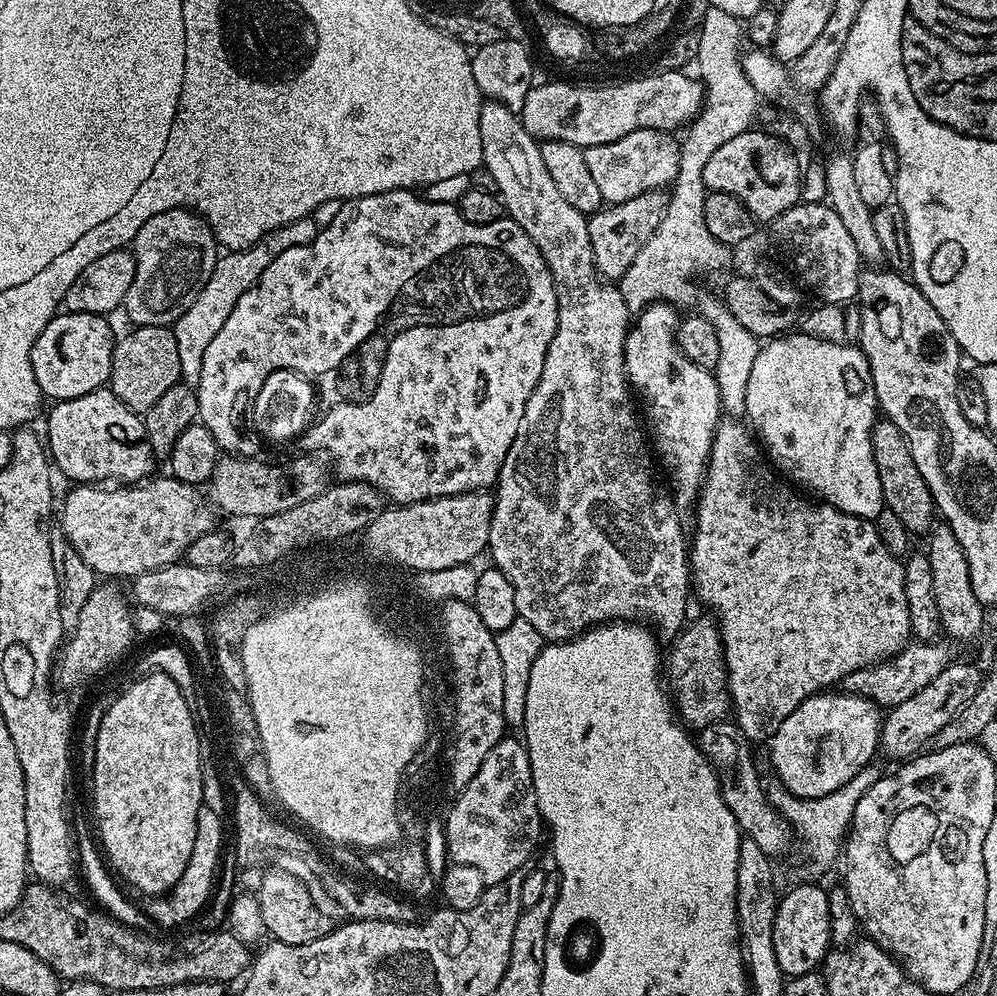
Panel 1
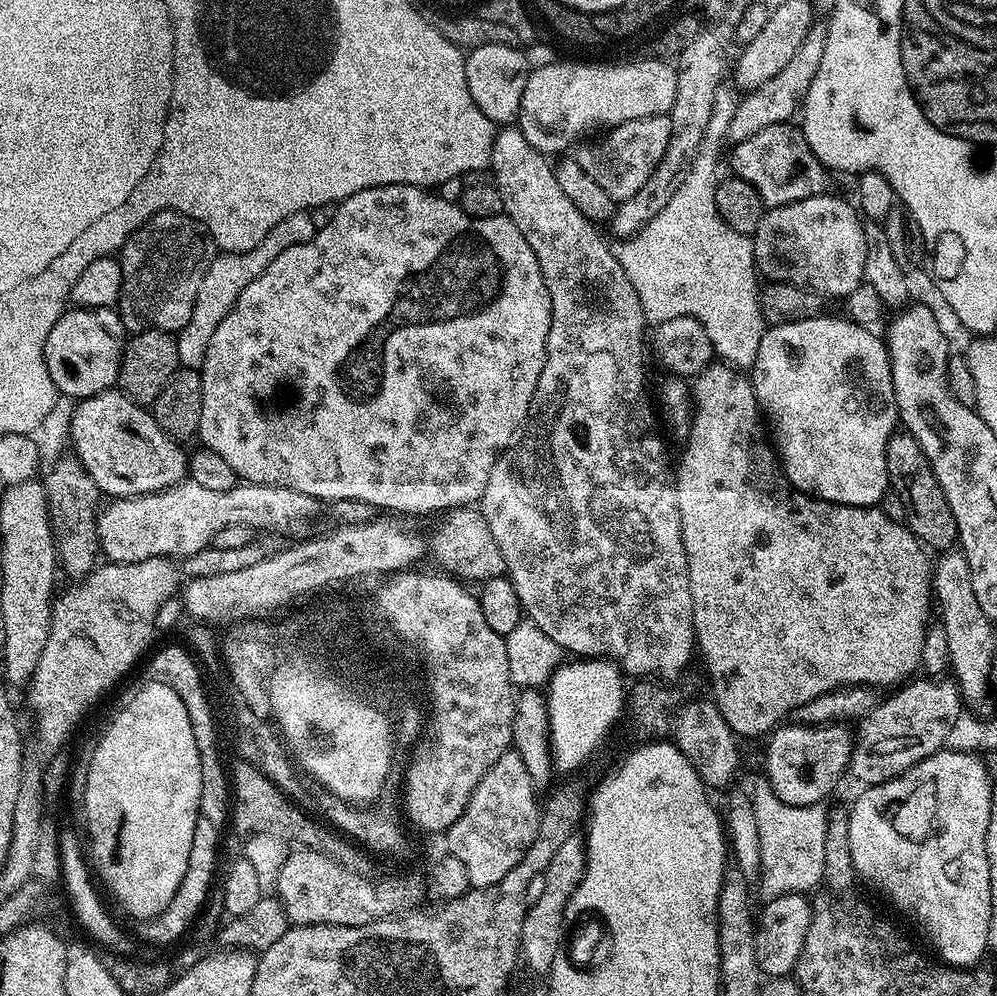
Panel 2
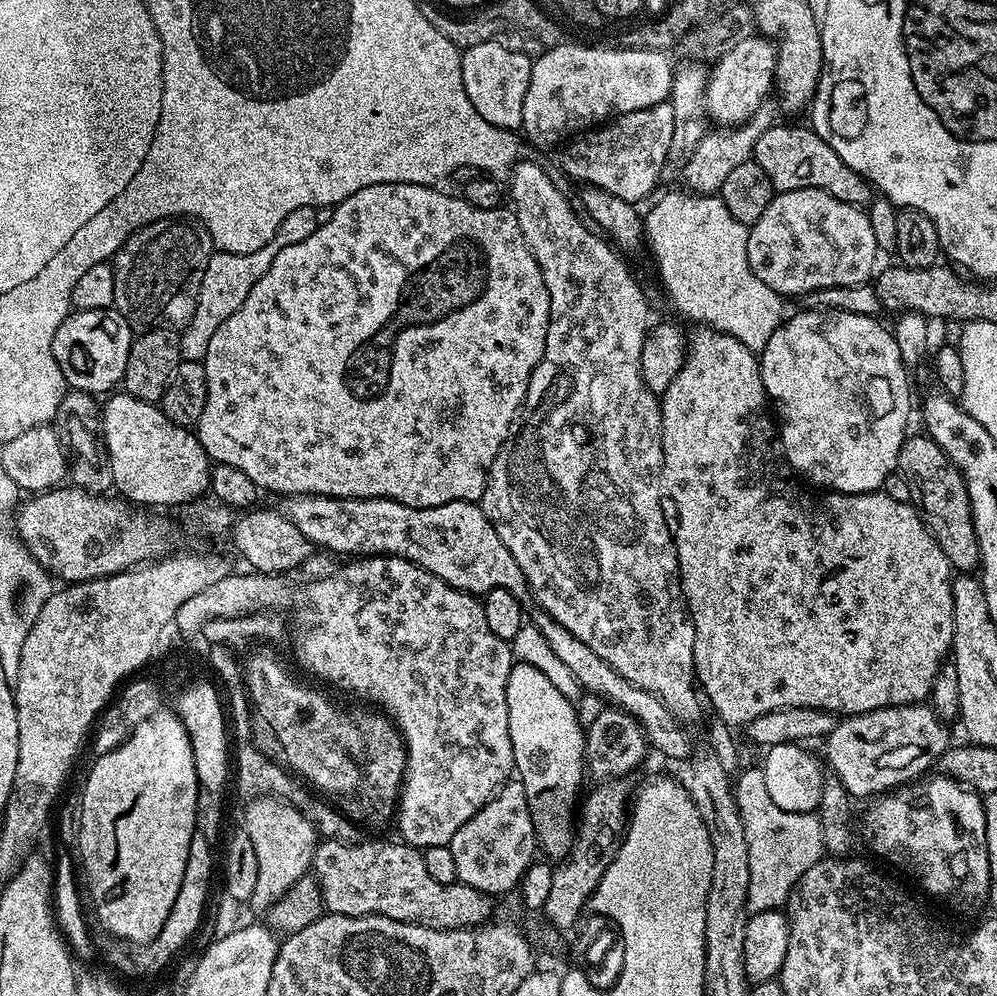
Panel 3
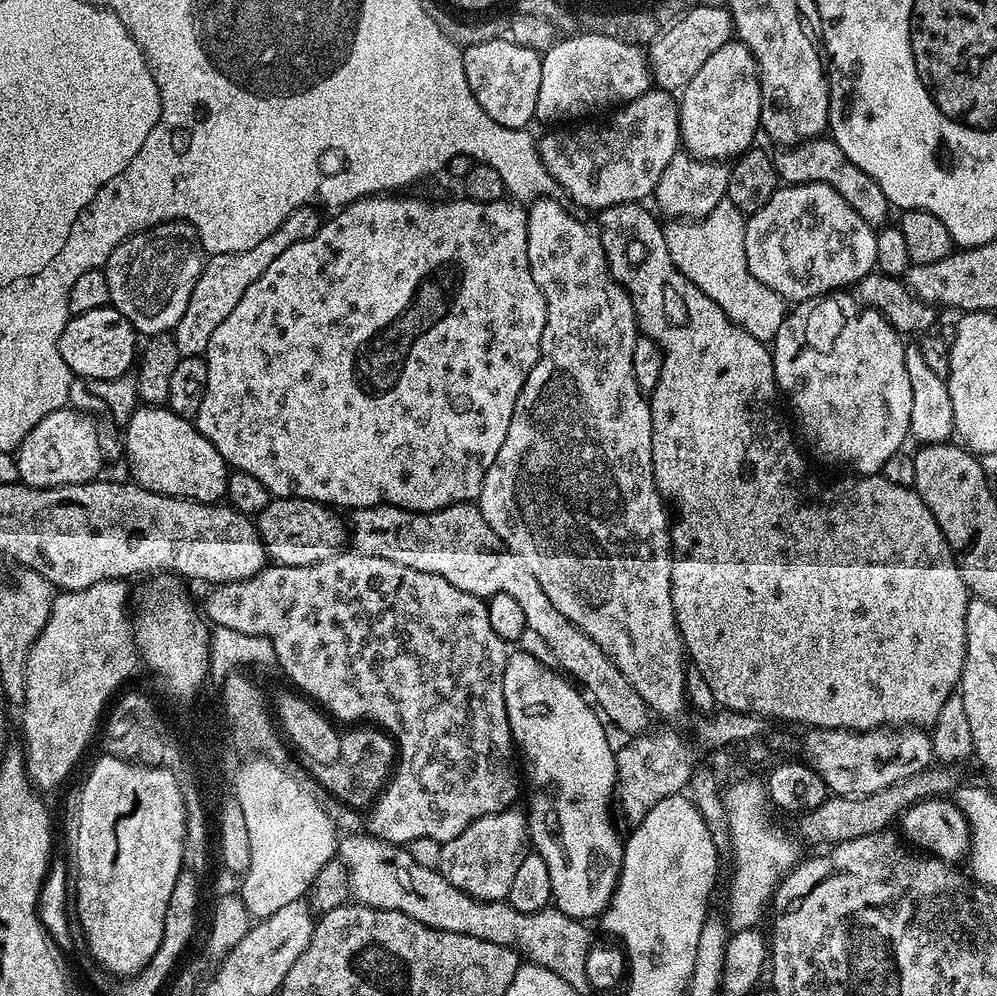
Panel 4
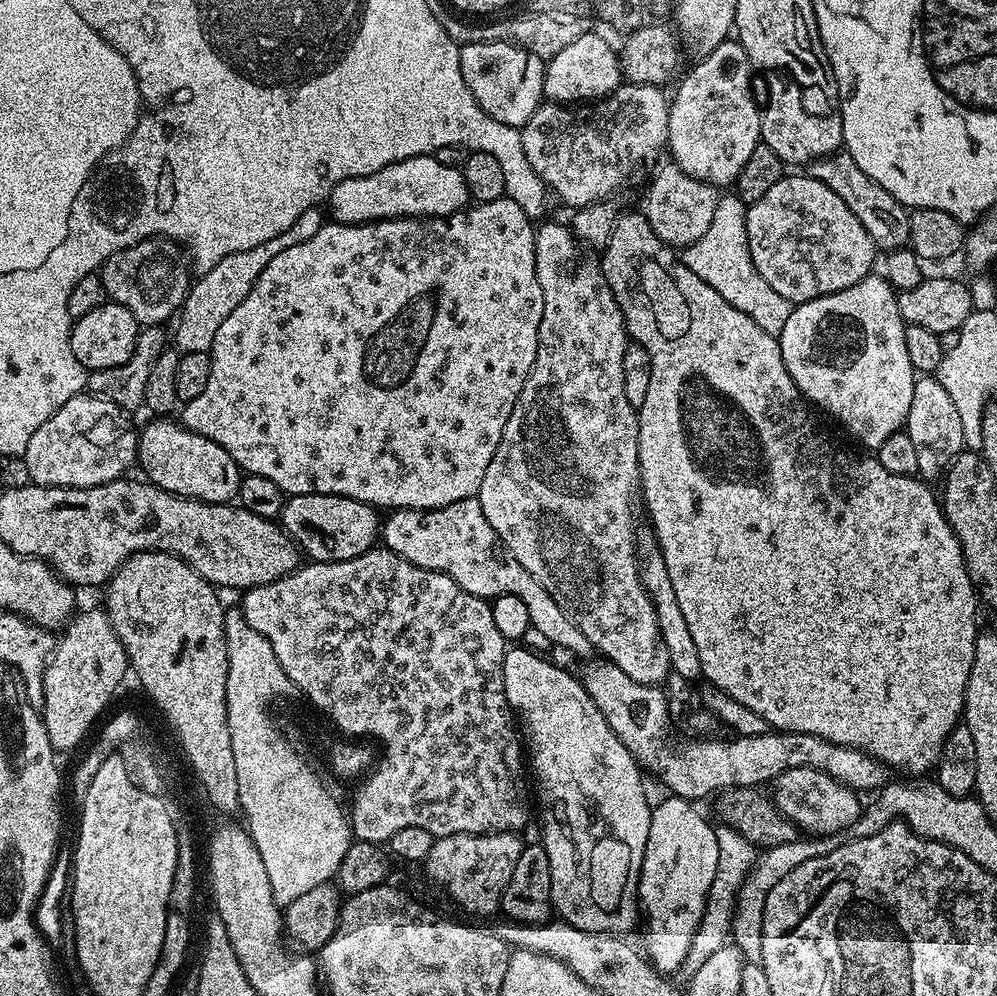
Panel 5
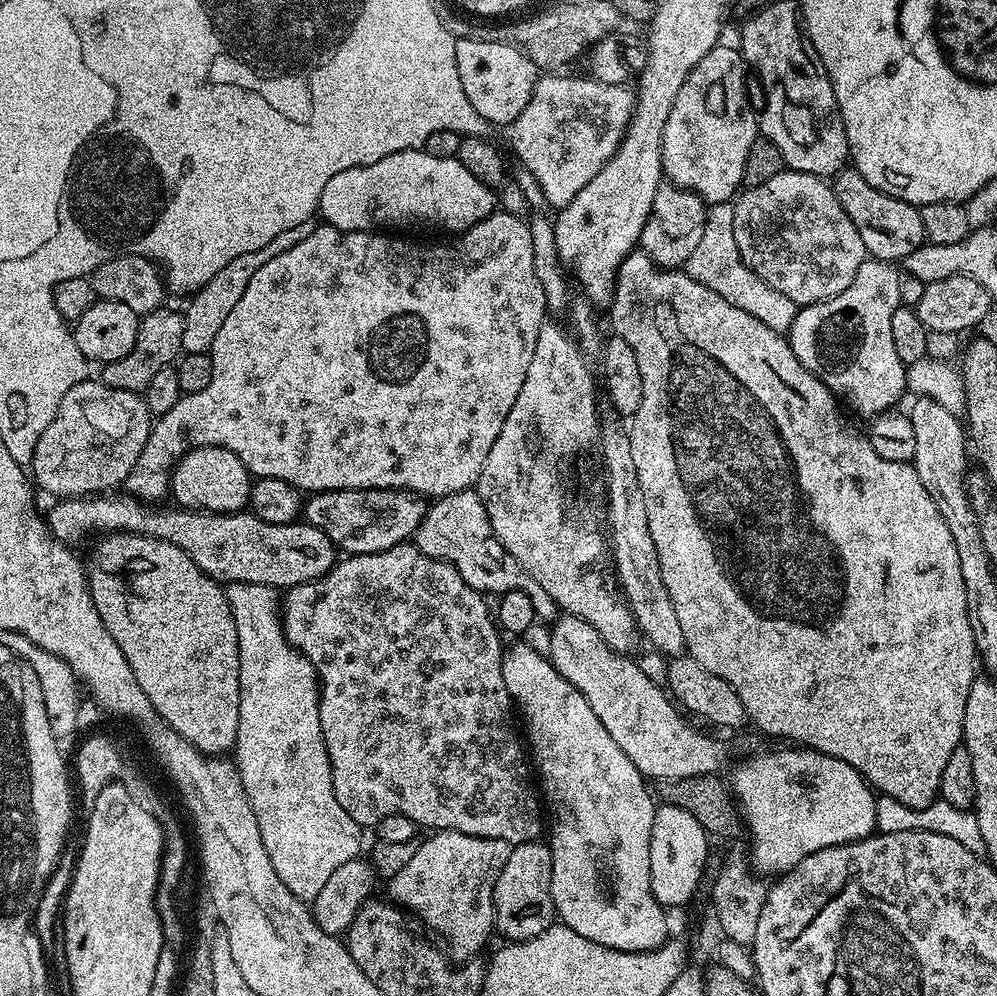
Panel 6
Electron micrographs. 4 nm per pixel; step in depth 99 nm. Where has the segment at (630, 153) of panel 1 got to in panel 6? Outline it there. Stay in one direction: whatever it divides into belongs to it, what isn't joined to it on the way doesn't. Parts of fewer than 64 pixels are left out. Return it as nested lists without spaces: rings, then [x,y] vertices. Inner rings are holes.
[[[544,74],[539,77],[530,94],[530,102],[526,102],[526,110],[514,118],[510,125],[512,132],[512,148],[520,159],[520,164],[536,179],[540,192],[548,204],[553,204],[553,209],[565,208],[606,166],[606,162],[618,150],[624,133],[628,131],[628,123],[632,120],[632,111],[636,109],[636,93],[628,84],[607,84],[584,76],[560,76],[564,74]]]

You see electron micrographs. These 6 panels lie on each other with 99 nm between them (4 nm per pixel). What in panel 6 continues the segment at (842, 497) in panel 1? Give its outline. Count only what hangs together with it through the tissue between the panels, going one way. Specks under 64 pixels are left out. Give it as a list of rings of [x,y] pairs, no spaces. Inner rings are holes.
[[[865,258],[862,266],[858,266],[858,274],[854,274],[854,282],[842,290],[842,294],[831,296],[817,304],[805,304],[797,311],[792,327],[786,335],[788,345],[794,350],[798,362],[817,376],[830,391],[845,405],[849,404],[860,416],[873,418],[881,413],[895,409],[900,395],[905,395],[908,387],[908,373],[902,358],[898,358],[898,350],[894,346],[894,337],[890,320],[894,318],[894,310],[900,303],[900,277],[895,263],[887,260]]]

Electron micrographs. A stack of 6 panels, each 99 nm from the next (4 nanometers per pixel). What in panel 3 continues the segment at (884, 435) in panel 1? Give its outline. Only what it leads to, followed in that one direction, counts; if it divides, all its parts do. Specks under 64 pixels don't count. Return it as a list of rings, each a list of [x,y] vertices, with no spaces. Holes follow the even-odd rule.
[[[912,434],[905,439],[896,463],[898,472],[909,484],[912,500],[918,505],[918,511],[924,517],[924,525],[930,530],[934,542],[942,546],[942,554],[946,554],[957,573],[971,573],[979,569],[980,551],[978,538],[974,534],[966,482],[944,451],[927,434],[919,435]]]

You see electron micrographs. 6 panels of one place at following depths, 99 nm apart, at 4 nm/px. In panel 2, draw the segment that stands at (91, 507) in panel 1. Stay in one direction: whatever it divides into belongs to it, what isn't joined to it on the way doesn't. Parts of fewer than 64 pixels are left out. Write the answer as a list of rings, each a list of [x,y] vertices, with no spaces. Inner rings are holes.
[[[191,478],[161,492],[125,496],[106,504],[94,520],[96,539],[99,551],[103,555],[105,552],[108,555],[105,557],[113,564],[146,562],[159,556],[193,556],[209,547],[218,530],[226,530],[226,526],[246,526],[249,530],[261,528],[264,532],[285,532],[288,536],[296,536],[292,538],[300,538],[307,533],[304,531],[308,528],[308,519],[318,508],[314,498],[274,484],[240,482],[230,490],[209,490],[198,486]]]

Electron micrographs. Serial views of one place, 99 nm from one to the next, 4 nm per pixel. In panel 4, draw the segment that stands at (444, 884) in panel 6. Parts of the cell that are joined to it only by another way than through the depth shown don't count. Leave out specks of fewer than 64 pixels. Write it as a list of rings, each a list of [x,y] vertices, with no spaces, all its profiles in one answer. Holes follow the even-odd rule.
[[[515,807],[478,818],[458,838],[442,843],[442,862],[438,871],[458,890],[470,894],[475,900],[507,900],[510,885],[522,858],[530,851],[528,818]]]

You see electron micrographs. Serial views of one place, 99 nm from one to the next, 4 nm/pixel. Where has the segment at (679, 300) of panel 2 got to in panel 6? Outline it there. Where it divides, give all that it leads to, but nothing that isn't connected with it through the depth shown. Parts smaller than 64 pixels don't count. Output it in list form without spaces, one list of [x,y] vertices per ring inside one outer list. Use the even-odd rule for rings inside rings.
[[[731,203],[713,204],[708,208],[706,230],[702,230],[698,247],[690,253],[690,258],[682,268],[690,278],[694,278],[694,282],[702,282],[702,286],[714,290],[714,294],[722,294],[730,306],[738,306],[738,310],[754,314],[754,318],[758,318],[758,322],[766,322],[770,330],[784,334],[792,327],[798,311],[797,304],[786,298],[786,294],[778,294],[774,286],[762,282],[762,278],[758,278],[758,274],[754,274],[754,270],[742,262],[742,254],[738,254],[738,242],[734,242],[734,210]]]

